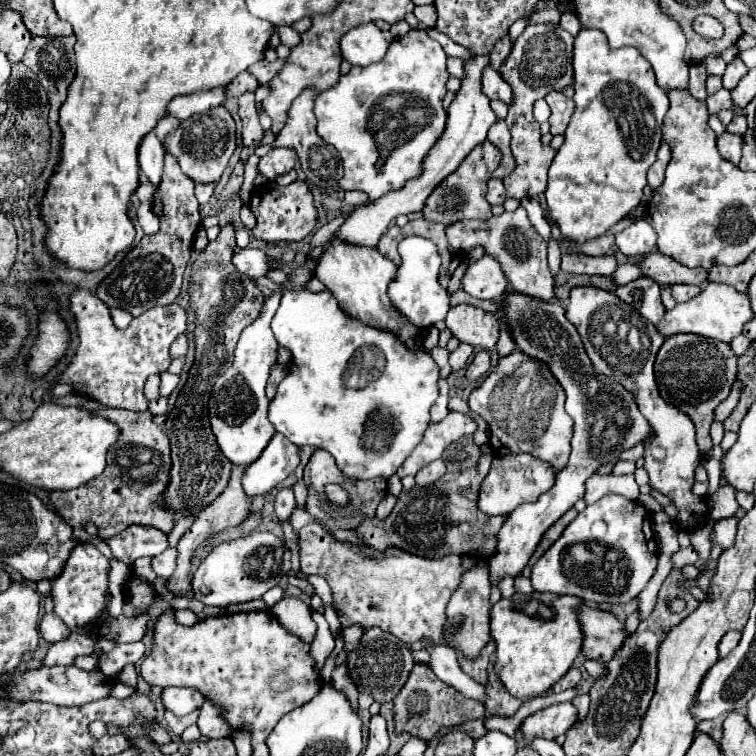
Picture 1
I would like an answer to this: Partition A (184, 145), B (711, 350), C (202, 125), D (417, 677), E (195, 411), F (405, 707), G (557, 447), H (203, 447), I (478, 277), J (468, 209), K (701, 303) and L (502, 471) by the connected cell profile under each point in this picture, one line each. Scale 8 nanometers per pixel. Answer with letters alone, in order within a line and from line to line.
A C
B
D F
E H
G
I
J
K
L

